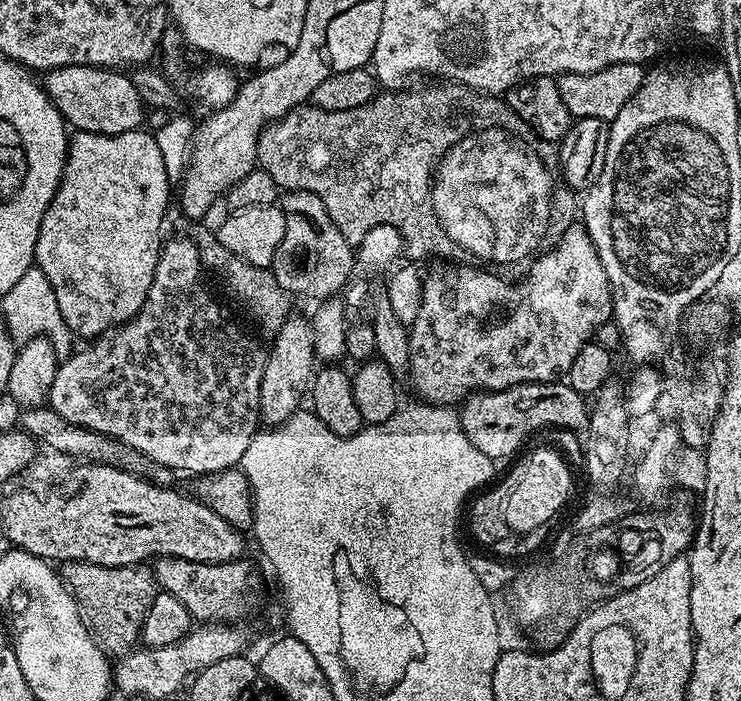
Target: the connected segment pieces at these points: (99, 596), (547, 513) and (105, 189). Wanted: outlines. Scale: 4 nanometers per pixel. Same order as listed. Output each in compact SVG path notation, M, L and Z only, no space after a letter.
M69 560L59 565L58 571L102 651L109 657L123 658L141 643L140 631L158 591L156 573L151 567L131 564L111 568Z
M539 447L533 452L525 451L515 461L517 464L513 466L512 473L506 476L510 491L506 494L504 513L509 529L516 534L538 530L538 526L543 524L551 525L572 492L573 469L568 461L555 448Z
M139 127L113 136L103 136L93 132L76 132L68 142L68 157L64 163L64 173L60 179L60 185L42 218L42 226L38 230L35 267L40 268L42 274L46 274L46 282L50 282L50 286L54 290L54 298L58 298L58 310L62 314L62 318L66 318L68 329L77 337L101 337L109 330L133 319L138 314L142 302L146 302L150 282L154 282L154 266L158 266L162 247L160 227L163 226L164 215L168 212L168 172L170 172L170 166L162 158L162 150L158 150L155 135L151 131L144 131L143 127Z

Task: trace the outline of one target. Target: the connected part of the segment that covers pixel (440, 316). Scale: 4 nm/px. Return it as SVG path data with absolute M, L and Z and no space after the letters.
M583 226L568 228L556 247L547 249L530 265L532 269L520 288L495 276L492 273L495 271L480 266L440 268L424 276L422 306L418 318L414 318L407 329L408 376L421 401L456 406L477 392L501 392L519 384L559 381L570 370L574 358L578 358L578 350L593 339L603 324L612 320L612 287L606 278L602 258L598 258L598 250Z

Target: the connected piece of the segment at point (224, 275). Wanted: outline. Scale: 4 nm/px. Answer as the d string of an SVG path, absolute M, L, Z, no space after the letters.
M183 214L177 215L177 217L176 224L180 227L177 229L196 243L205 269L213 277L216 275L228 287L229 294L252 315L253 322L262 331L269 332L269 334L280 332L289 316L293 315L293 297L278 282L278 278L271 268L254 266L250 262L238 258L238 254L230 254L230 250L226 250L226 246L222 246L222 242L218 242L215 231L211 227L208 229L199 219Z

